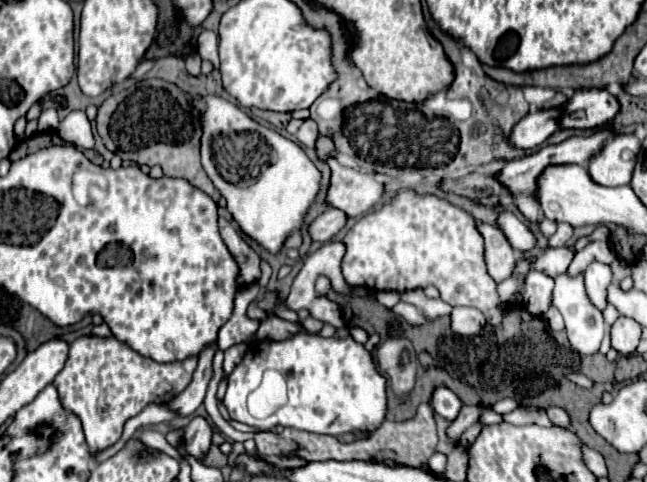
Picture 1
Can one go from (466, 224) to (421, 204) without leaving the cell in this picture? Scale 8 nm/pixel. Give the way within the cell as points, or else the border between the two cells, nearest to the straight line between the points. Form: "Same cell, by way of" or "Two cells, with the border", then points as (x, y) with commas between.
Same cell, by way of (459, 214)

